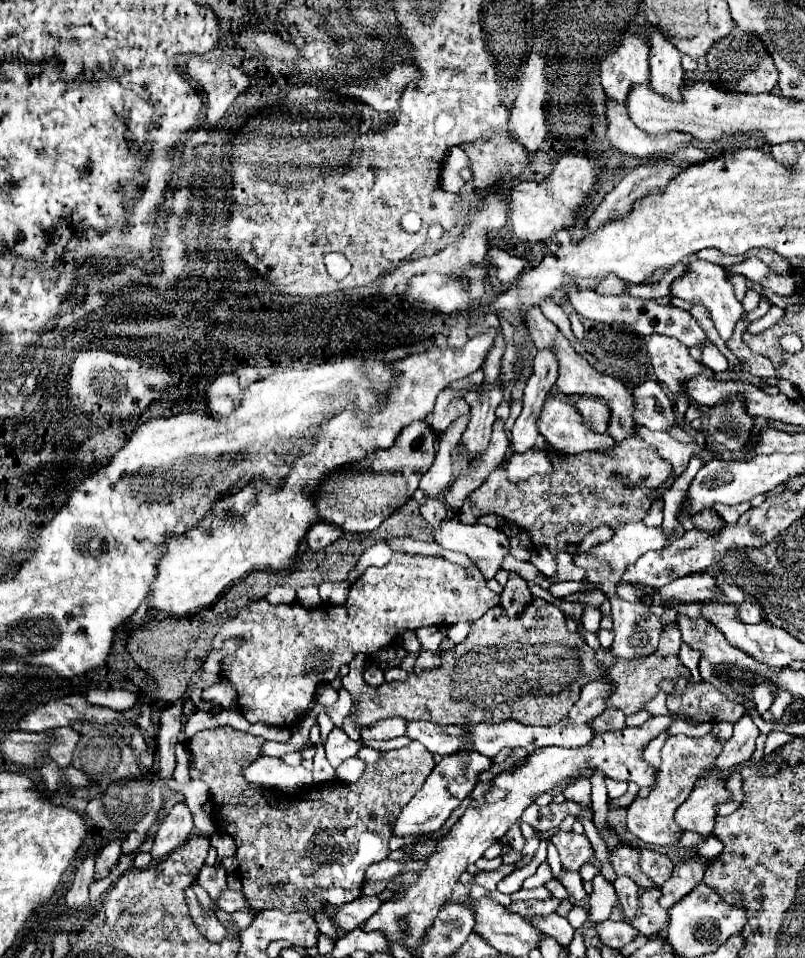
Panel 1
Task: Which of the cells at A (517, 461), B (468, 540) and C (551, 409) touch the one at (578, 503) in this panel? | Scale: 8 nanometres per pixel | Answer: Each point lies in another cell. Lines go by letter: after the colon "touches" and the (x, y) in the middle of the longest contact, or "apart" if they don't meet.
A: touches (532, 475)
B: touches (464, 523)
C: touches (592, 451)

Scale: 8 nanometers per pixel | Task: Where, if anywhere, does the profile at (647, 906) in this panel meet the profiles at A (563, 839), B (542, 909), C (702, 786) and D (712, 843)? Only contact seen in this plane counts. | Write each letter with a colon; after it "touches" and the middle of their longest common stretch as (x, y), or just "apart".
A: apart
B: apart
C: apart
D: apart

